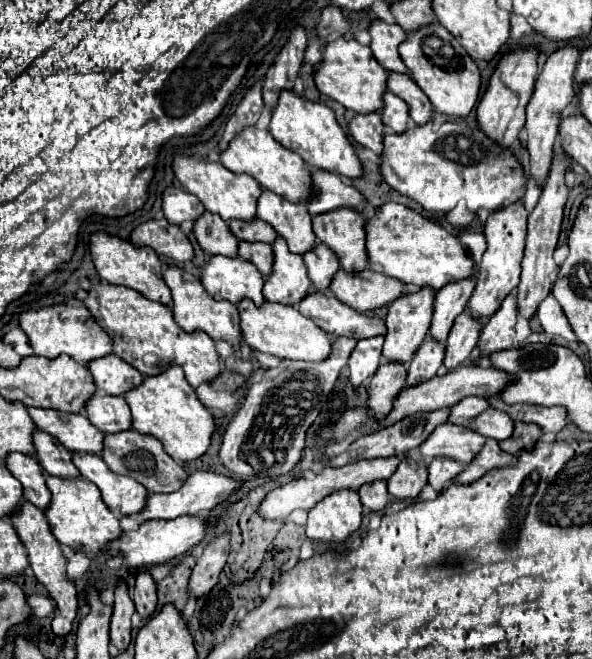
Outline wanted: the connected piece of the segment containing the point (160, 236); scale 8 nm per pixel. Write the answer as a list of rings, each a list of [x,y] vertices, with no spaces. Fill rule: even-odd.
[[[154,218],[138,224],[130,234],[130,242],[136,246],[150,246],[174,262],[186,262],[194,256],[188,236],[180,230],[180,226],[166,222],[166,218]]]

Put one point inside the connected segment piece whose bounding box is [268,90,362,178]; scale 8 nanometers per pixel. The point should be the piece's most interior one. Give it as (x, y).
(310, 128)

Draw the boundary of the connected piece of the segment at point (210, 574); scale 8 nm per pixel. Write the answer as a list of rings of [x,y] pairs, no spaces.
[[[228,532],[210,540],[210,544],[204,548],[202,556],[198,558],[198,562],[192,570],[190,584],[188,584],[190,596],[202,598],[216,586],[218,576],[228,558],[228,550],[230,550],[230,534]]]

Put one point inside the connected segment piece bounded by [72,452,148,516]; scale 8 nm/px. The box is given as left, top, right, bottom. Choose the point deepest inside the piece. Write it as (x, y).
(123, 495)

